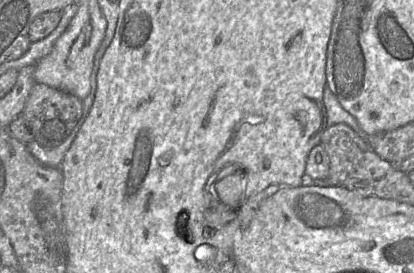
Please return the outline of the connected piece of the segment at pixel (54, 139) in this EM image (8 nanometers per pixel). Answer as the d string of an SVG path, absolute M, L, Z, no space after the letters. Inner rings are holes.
M35 83L21 113L34 140L45 149L58 147L71 133L82 116L81 100L76 96L45 84Z

